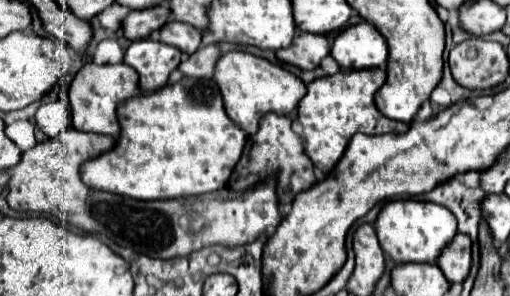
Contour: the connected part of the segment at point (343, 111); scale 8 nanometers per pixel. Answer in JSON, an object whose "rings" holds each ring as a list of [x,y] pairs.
{"rings":[[[380,68],[370,70],[340,70],[334,76],[316,78],[308,84],[306,96],[298,106],[298,120],[304,126],[304,148],[316,168],[328,174],[336,162],[342,158],[350,138],[356,132],[362,134],[404,134],[410,124],[402,124],[398,120],[390,120],[378,112],[374,104],[374,94],[384,84],[386,72]]]}

